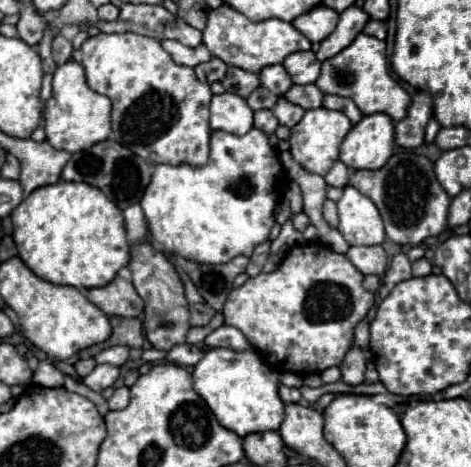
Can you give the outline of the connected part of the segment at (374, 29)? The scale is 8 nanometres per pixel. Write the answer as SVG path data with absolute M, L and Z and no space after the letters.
M370 19L364 27L364 33L366 35L372 35L372 37L378 37L378 39L386 39L386 25L382 21L374 21Z

